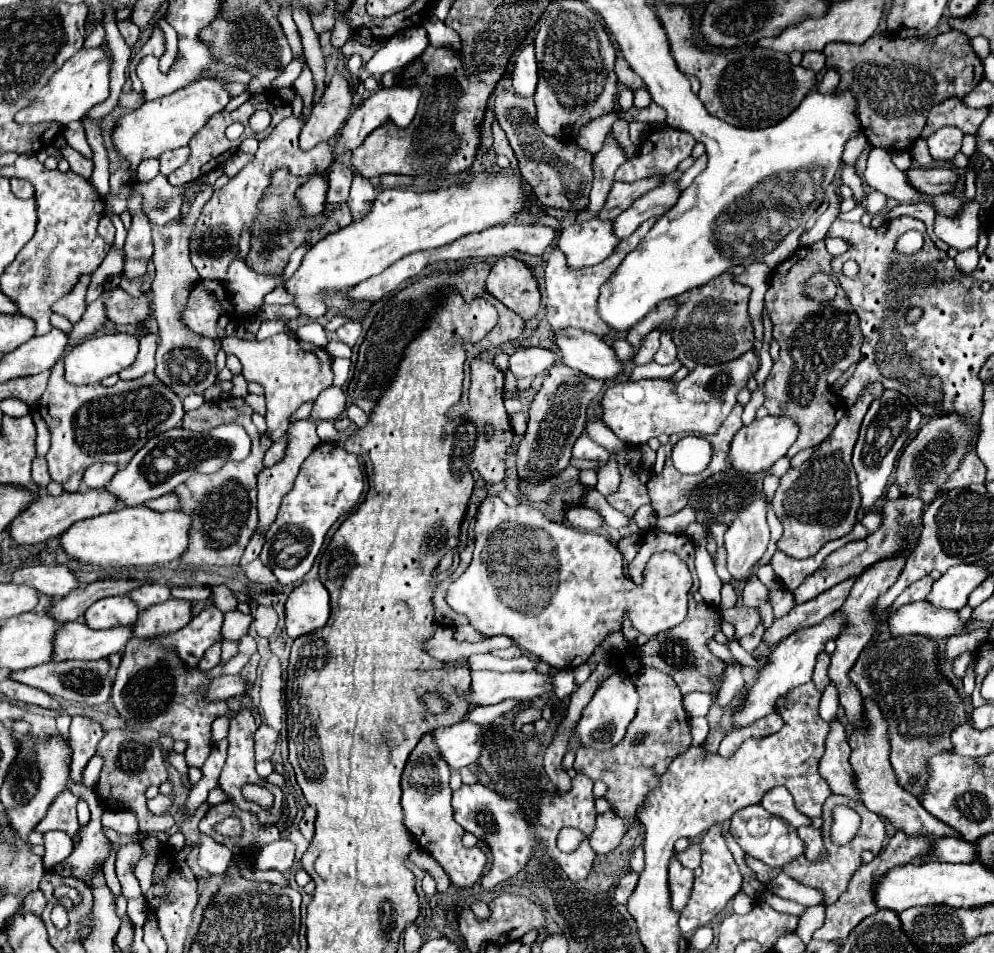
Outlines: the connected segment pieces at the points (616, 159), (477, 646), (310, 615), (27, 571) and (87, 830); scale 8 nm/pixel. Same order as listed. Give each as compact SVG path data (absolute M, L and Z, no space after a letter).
M611 133L605 139L603 149L595 155L593 159L593 173L595 173L595 181L593 181L593 189L591 189L591 201L585 213L581 213L577 219L577 224L582 224L587 219L595 219L599 207L605 203L605 197L613 185L613 175L619 169L619 165L625 163L625 153L619 147L619 143L615 143L615 139L611 137Z
M439 625L435 631L435 637L431 637L425 645L425 649L429 651L429 655L437 657L443 663L453 663L457 661L457 657L469 657L473 653L489 653L493 649L503 649L503 647L511 647L513 639L505 637L505 635L497 635L491 637L483 643L467 643L461 645L455 637L453 630L449 626Z
M319 579L297 585L285 603L287 635L297 639L321 629L329 619L329 593Z
M35 565L17 569L11 577L11 583L33 587L37 593L49 597L65 597L73 587L79 587L75 575L67 569L67 565Z
M73 781L67 783L67 789L87 801L87 805L91 809L91 821L79 829L79 835L81 835L79 847L75 847L73 853L65 861L61 861L61 865L53 867L51 871L85 881L85 877L89 877L89 873L97 865L105 863L105 859L109 857L109 851L111 851L111 843L107 841L107 837L103 833L103 825L101 825L101 815L105 809L101 809L101 799L97 797L95 789L81 787L81 785L77 785L77 789L73 789Z

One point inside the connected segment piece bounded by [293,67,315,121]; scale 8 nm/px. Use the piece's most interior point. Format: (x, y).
(304, 84)

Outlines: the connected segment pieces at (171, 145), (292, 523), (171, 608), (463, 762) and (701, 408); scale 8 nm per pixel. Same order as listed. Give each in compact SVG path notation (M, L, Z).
M203 79L195 81L183 89L177 89L171 95L159 97L155 101L145 101L139 109L123 115L111 133L111 141L115 145L115 151L119 157L129 161L131 171L137 171L137 165L143 159L159 157L167 149L177 149L189 143L189 139L205 125L205 121L221 111L229 103L229 93L225 91L225 81L219 79Z
M319 443L303 461L295 487L281 503L275 523L265 533L265 545L259 559L275 573L279 583L289 585L311 569L329 527L345 513L351 513L363 493L363 475L355 455L337 443Z
M167 599L163 603L151 605L139 613L137 621L131 625L135 637L155 637L155 635L169 635L181 629L191 619L191 605L189 601L181 599Z
M461 721L451 727L439 727L429 731L437 745L437 753L449 767L461 769L479 759L483 749L483 729L475 723Z
M749 351L745 357L739 357L729 365L701 365L701 369L689 373L681 383L671 383L667 379L643 379L611 385L599 403L605 419L603 423L627 445L647 443L651 437L659 437L661 433L715 435L735 407L737 391L747 385L755 369L757 357L755 351Z

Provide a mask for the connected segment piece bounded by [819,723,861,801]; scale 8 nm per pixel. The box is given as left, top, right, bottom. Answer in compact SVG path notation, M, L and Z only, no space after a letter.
M831 723L831 731L825 743L825 755L821 759L821 775L829 781L829 787L835 795L845 795L853 801L859 799L859 789L855 787L855 775L849 763L851 747L841 723Z

